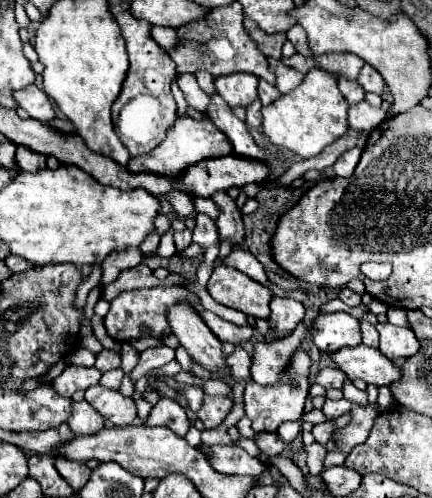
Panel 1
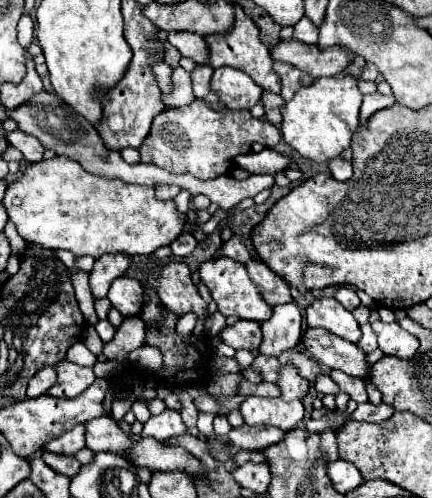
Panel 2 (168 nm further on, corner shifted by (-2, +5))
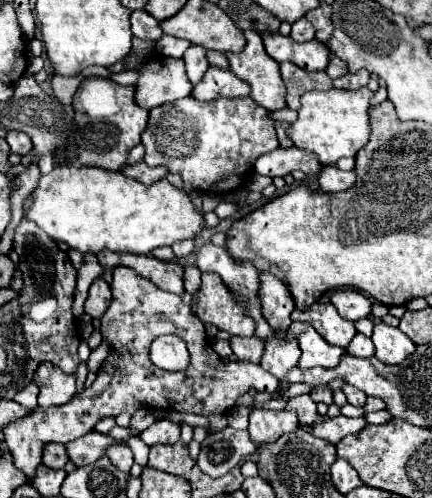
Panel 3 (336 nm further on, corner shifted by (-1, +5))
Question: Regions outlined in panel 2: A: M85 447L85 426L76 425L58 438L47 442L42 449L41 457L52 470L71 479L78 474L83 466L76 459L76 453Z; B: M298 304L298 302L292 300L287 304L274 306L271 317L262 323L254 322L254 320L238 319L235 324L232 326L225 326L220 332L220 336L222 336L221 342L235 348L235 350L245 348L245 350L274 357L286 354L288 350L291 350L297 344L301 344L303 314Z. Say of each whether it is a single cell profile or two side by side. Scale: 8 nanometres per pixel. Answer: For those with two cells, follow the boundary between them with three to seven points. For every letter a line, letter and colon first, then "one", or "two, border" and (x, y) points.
A: two, border (43, 451), (59, 453), (75, 455)
B: two, border (261, 323), (262, 339), (256, 348), (257, 351)

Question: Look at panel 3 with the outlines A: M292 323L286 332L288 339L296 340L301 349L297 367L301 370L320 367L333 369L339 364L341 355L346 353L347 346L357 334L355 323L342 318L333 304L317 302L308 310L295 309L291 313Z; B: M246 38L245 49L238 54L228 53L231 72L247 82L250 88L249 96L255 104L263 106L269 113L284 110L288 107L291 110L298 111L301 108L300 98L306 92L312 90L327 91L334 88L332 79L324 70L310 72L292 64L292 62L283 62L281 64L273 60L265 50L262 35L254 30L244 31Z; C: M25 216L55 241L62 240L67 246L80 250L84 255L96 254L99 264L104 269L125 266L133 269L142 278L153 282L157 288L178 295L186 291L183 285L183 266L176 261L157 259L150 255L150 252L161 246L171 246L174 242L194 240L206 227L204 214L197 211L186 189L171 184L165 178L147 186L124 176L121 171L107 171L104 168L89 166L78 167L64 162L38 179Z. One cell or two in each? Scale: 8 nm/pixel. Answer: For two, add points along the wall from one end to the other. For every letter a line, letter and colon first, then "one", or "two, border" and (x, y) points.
A: two, border (292, 321), (307, 322), (327, 341), (345, 349)
B: two, border (280, 64), (279, 74), (284, 83), (287, 106)
C: two, border (149, 254), (113, 251), (105, 248), (96, 255)

